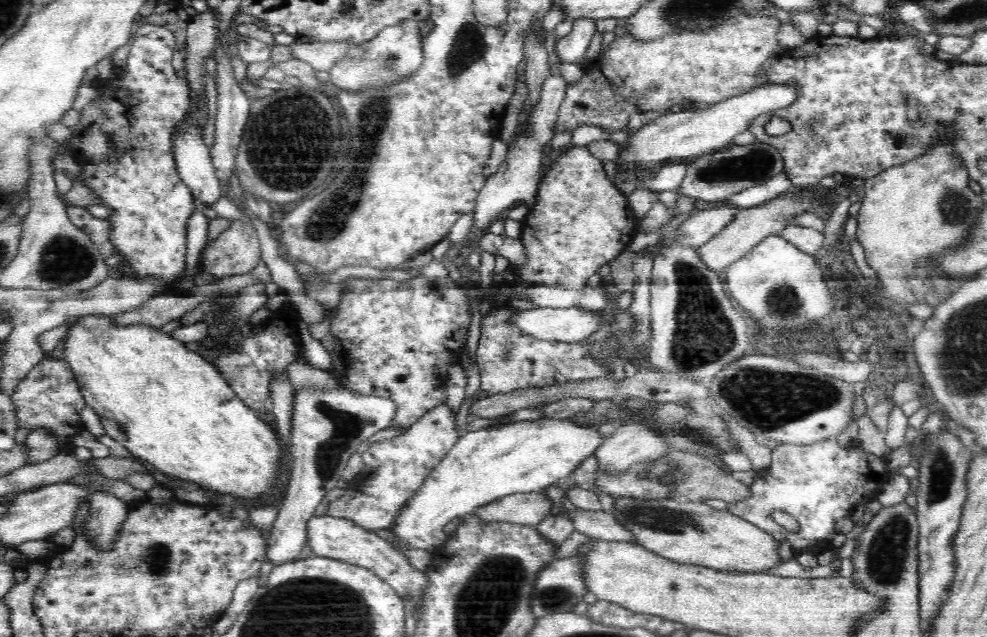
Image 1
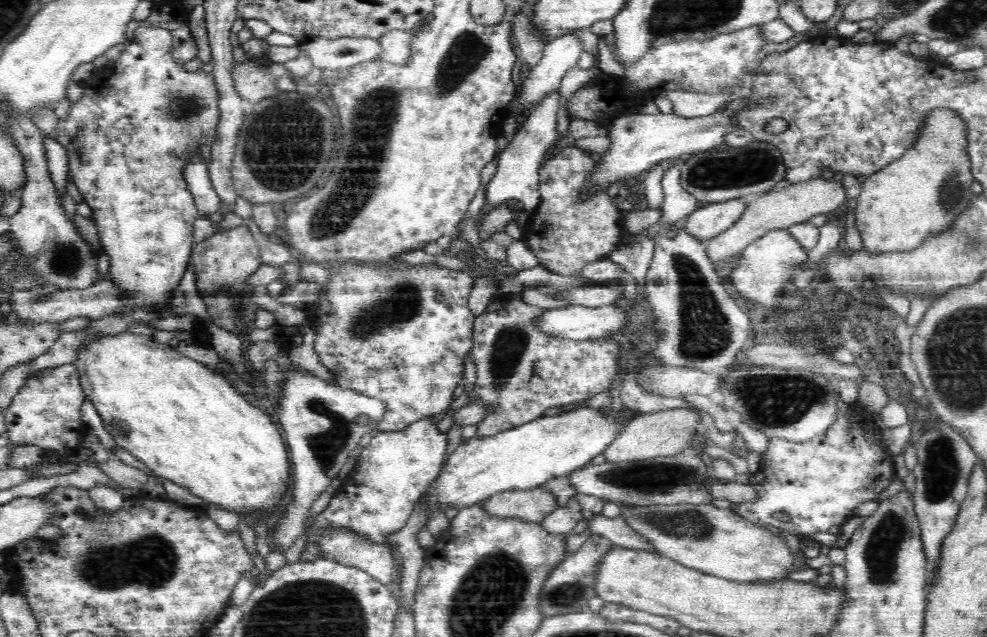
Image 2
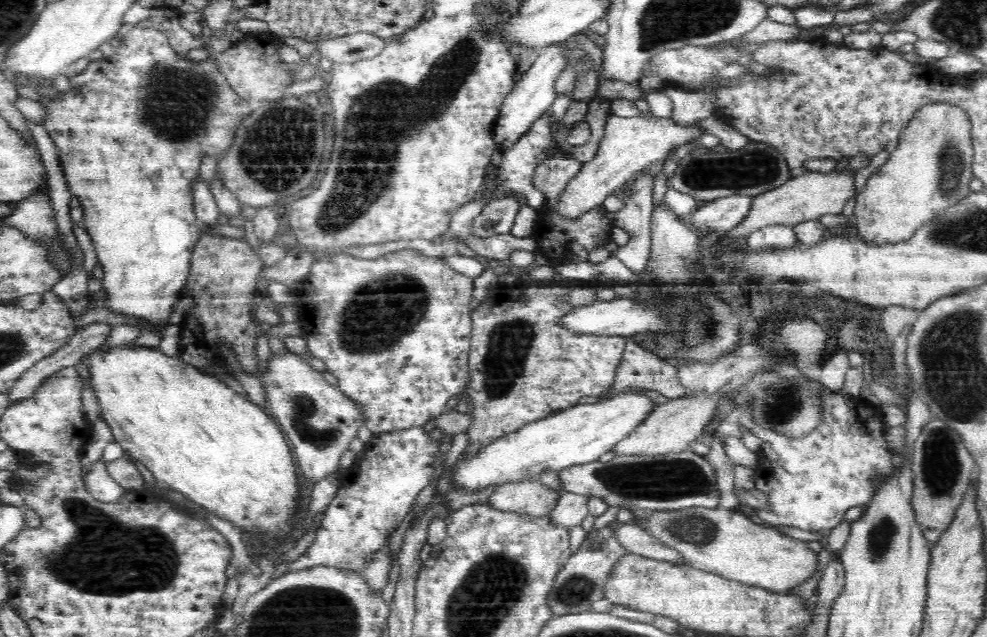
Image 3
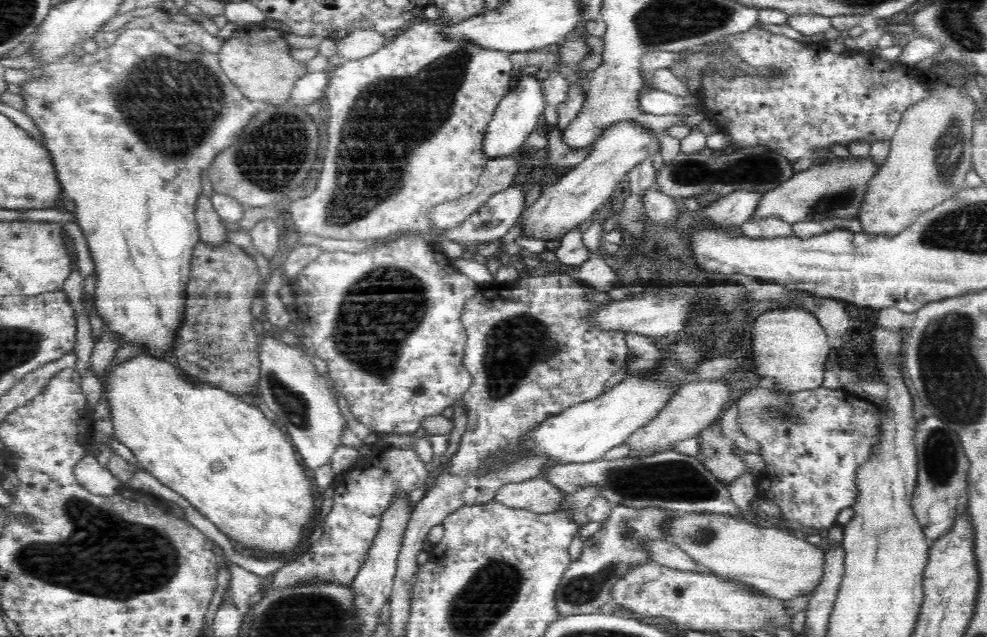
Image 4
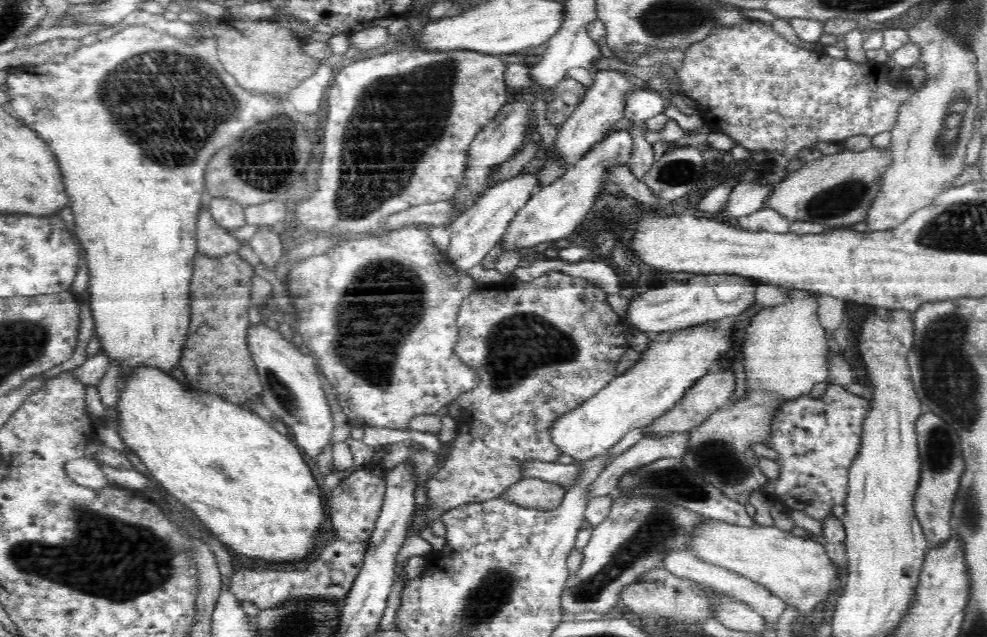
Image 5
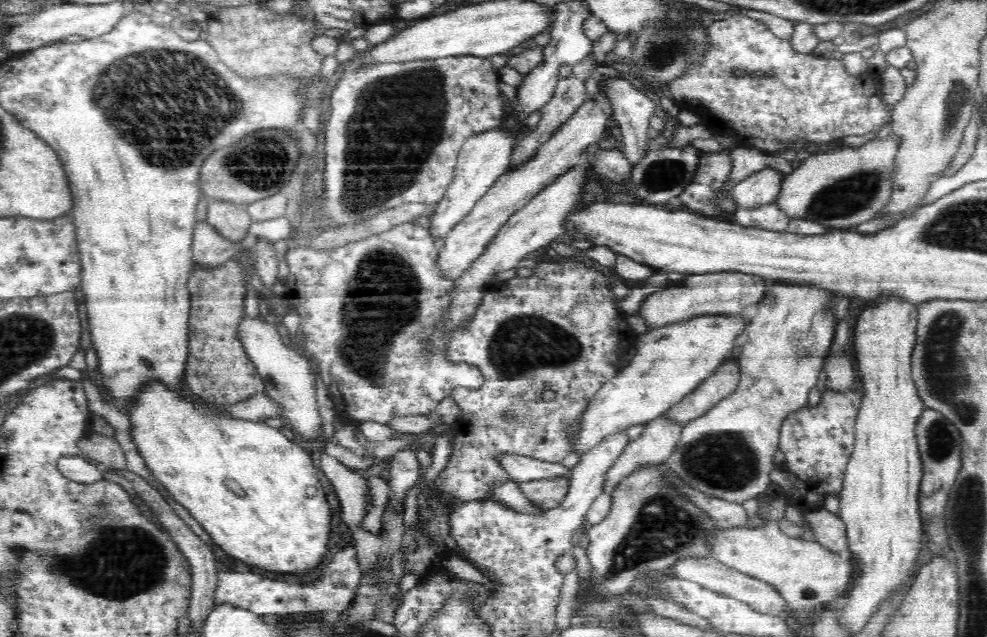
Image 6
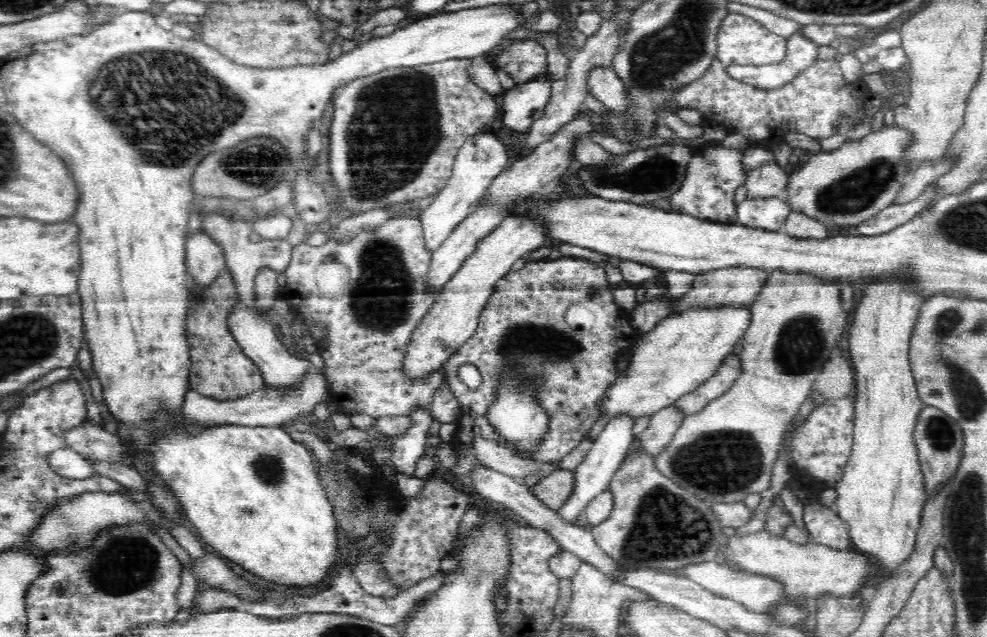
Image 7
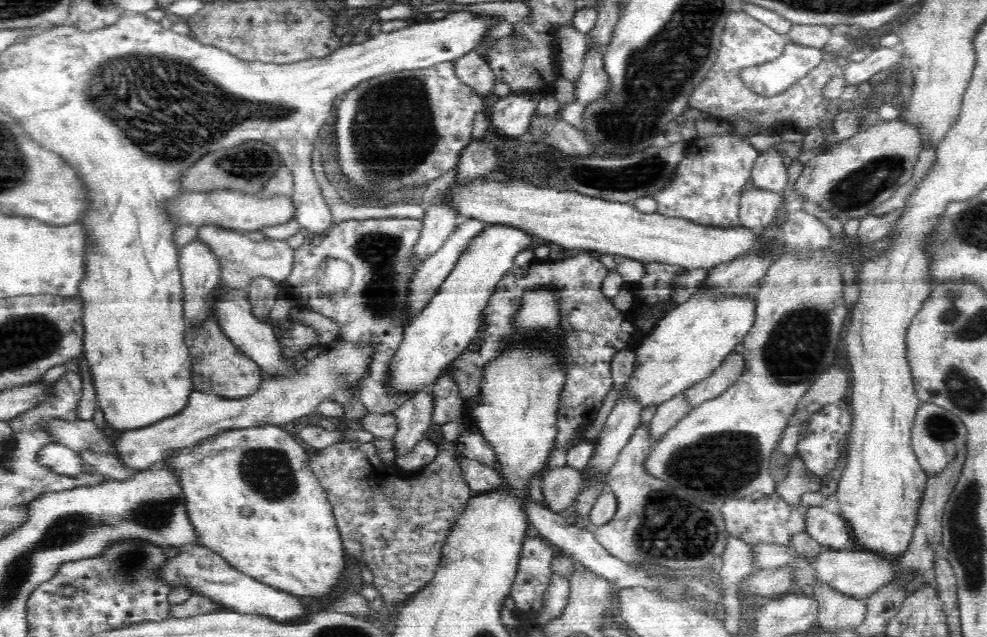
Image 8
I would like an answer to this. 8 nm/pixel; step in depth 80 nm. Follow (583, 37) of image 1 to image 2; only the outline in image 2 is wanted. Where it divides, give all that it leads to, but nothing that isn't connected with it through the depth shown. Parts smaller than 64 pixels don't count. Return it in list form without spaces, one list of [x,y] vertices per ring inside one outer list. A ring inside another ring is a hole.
[[[574,33],[559,36],[556,40],[550,41],[544,46],[544,56],[542,56],[541,62],[538,62],[538,65],[530,70],[529,75],[522,83],[521,91],[518,92],[518,110],[512,115],[506,115],[506,120],[503,122],[502,135],[504,135],[509,142],[512,141],[512,138],[514,138],[515,134],[520,130],[520,126],[526,122],[525,120],[529,113],[534,112],[536,104],[540,104],[540,102],[542,102],[544,98],[548,98],[550,94],[558,92],[563,77],[573,66],[577,66],[582,52],[584,52],[584,45],[582,45],[582,41],[576,39]]]

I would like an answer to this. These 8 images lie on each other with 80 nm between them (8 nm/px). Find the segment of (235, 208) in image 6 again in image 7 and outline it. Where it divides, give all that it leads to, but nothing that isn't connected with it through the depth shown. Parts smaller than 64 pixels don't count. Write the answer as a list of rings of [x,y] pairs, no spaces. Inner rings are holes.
[[[206,213],[202,224],[202,231],[206,231],[208,236],[212,237],[214,241],[224,249],[226,255],[226,269],[230,271],[236,291],[240,301],[244,301],[249,305],[249,308],[254,308],[254,286],[255,278],[258,271],[262,267],[268,267],[276,274],[285,272],[291,259],[292,247],[286,239],[273,240],[272,242],[265,242],[255,245],[250,242],[250,221],[242,219],[242,217],[232,217],[228,213]]]

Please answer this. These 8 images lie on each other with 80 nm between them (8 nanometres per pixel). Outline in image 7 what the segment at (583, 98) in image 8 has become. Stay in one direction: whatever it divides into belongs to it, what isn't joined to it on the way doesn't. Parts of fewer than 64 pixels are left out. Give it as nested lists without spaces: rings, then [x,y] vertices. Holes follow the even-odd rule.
[[[604,66],[589,73],[587,93],[596,97],[606,108],[622,110],[626,104],[623,81]]]

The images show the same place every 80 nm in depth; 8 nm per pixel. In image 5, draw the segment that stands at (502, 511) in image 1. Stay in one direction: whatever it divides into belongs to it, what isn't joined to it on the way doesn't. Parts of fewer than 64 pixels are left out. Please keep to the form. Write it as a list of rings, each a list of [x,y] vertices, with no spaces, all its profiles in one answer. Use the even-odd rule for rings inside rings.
[[[523,478],[509,486],[501,497],[510,504],[524,508],[554,509],[564,500],[566,493],[564,485],[537,478]]]

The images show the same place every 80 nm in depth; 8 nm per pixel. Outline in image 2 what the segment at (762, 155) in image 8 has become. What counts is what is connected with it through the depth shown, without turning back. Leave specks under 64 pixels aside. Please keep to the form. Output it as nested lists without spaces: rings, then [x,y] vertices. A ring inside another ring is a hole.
[[[747,199],[703,204],[688,215],[681,228],[703,242],[730,228],[746,210]]]

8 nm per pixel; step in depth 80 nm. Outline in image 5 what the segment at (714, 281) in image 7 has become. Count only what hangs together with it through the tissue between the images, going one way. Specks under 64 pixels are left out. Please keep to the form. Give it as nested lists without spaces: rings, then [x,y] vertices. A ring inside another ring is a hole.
[[[742,275],[698,276],[686,284],[661,284],[653,289],[643,288],[626,306],[624,321],[635,330],[652,334],[653,332],[668,332],[671,329],[686,328],[686,325],[718,320],[724,316],[736,318],[736,314],[744,312],[755,300],[758,284],[752,277]]]

